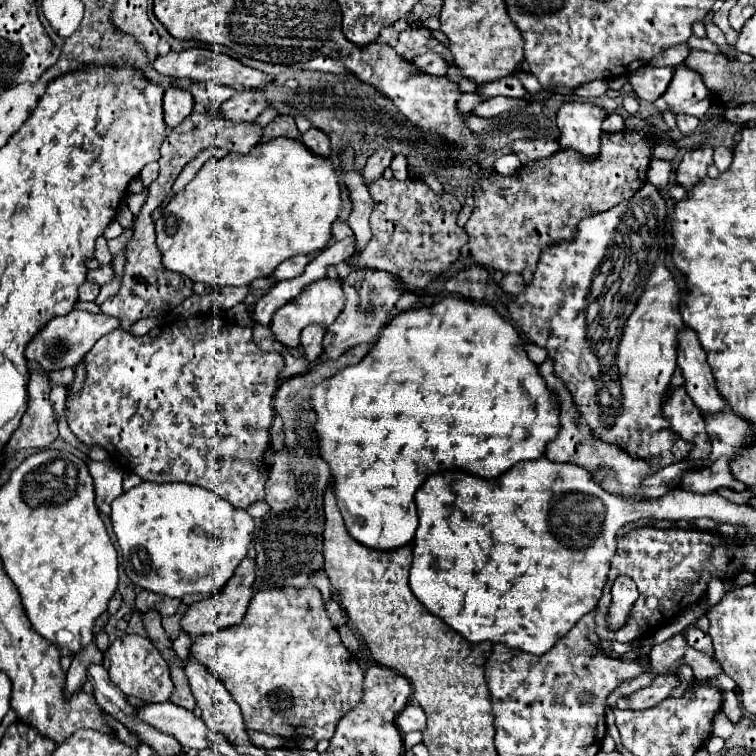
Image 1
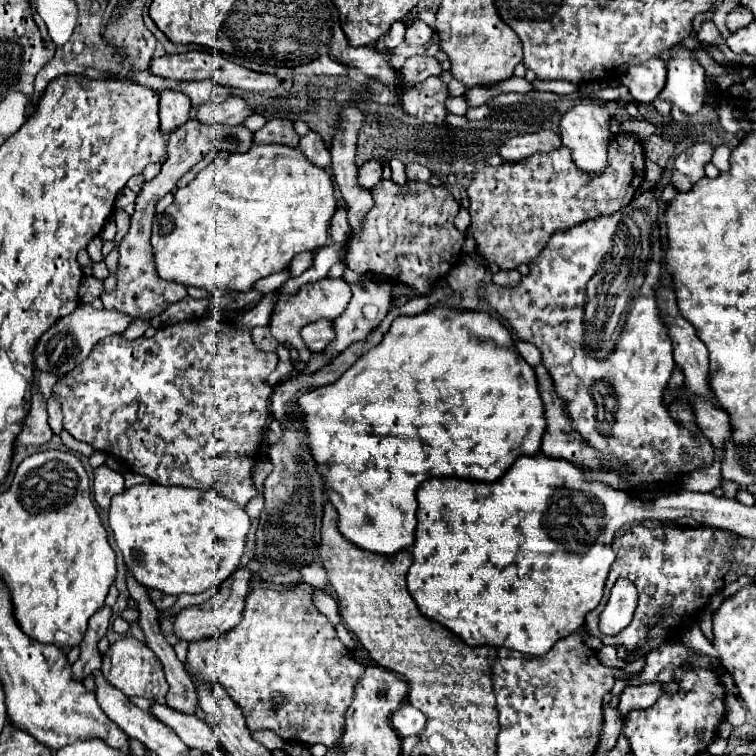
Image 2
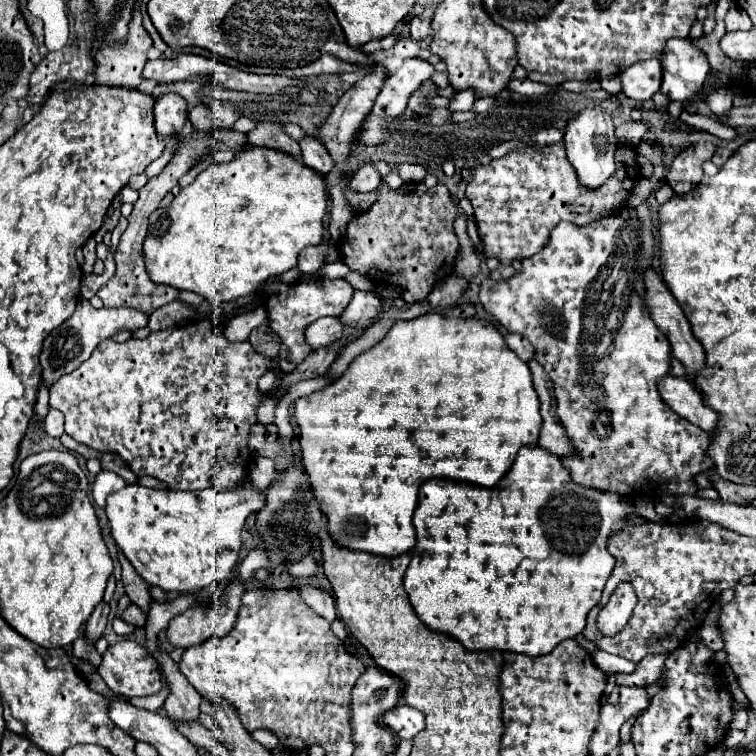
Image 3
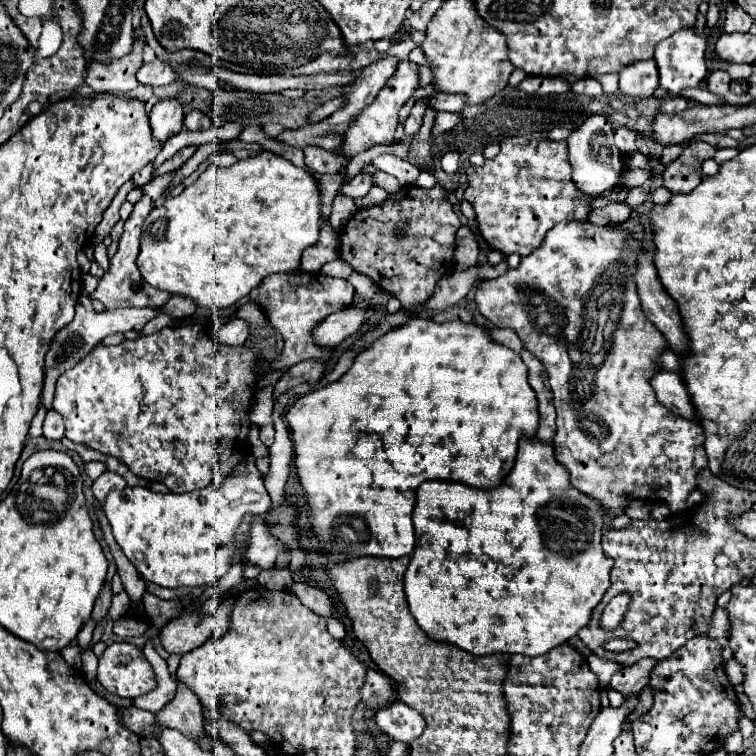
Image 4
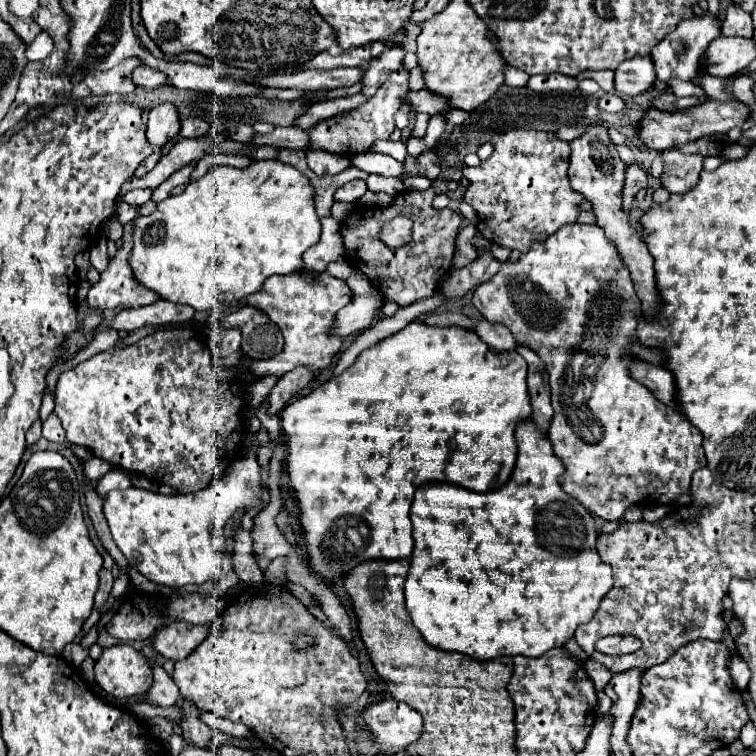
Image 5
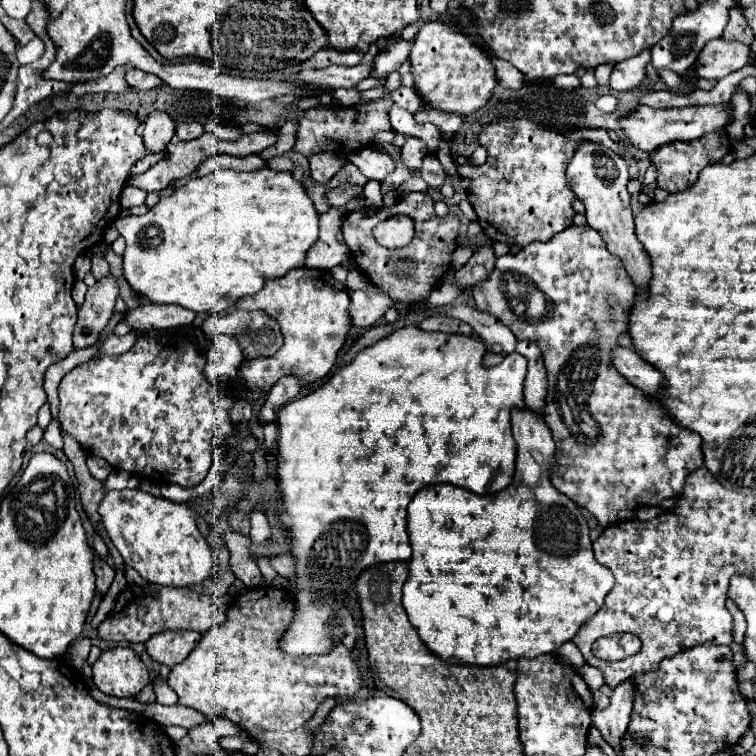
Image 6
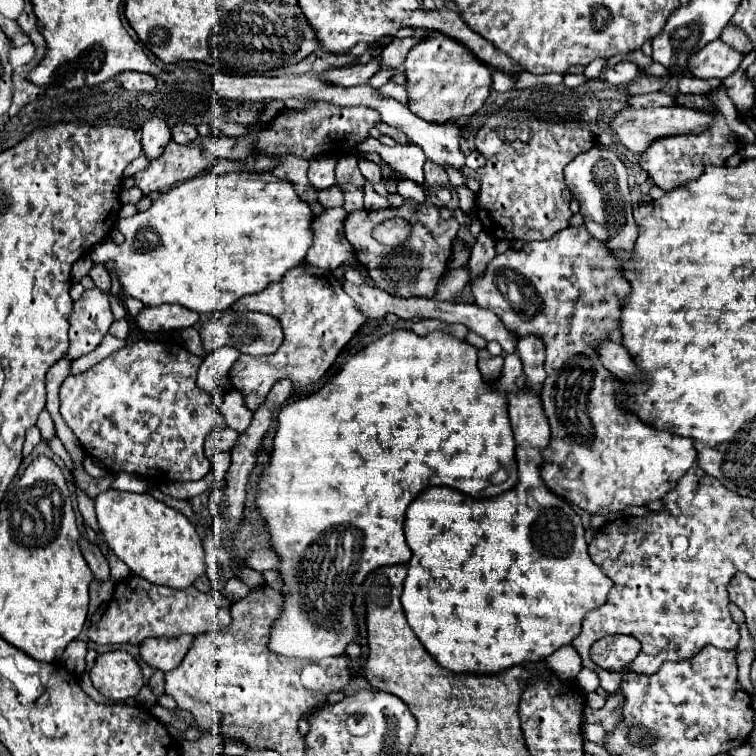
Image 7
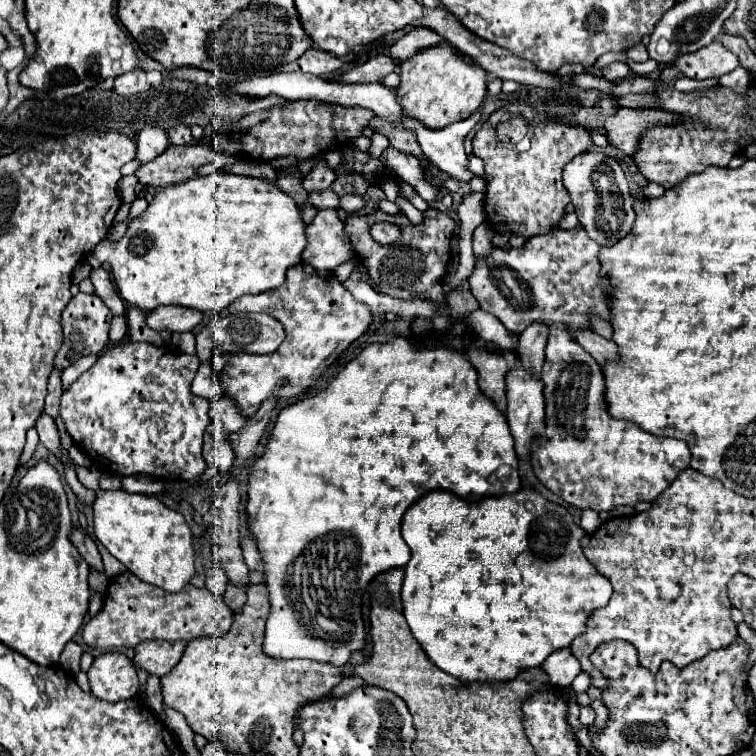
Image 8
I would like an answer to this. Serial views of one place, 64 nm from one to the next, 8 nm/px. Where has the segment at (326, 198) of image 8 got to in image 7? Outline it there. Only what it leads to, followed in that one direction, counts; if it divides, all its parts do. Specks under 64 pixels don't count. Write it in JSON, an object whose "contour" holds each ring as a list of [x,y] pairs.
{"contour":[[[330,186],[326,190],[320,190],[316,200],[322,204],[322,208],[334,208],[334,206],[342,206],[344,204],[344,194],[338,186]]]}

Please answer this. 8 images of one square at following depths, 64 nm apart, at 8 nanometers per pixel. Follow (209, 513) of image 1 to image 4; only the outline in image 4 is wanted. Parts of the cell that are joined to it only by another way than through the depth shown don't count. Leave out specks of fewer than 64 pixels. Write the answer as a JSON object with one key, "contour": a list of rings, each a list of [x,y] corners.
{"contour":[[[244,456],[234,472],[224,480],[224,484],[214,486],[210,484],[204,490],[188,492],[188,494],[158,494],[148,488],[124,488],[124,490],[112,490],[102,506],[110,526],[112,534],[126,554],[126,558],[136,566],[136,570],[142,574],[142,578],[166,586],[166,588],[178,588],[178,586],[213,586],[230,568],[232,564],[232,552],[234,552],[234,530],[242,522],[244,514],[248,512],[266,512],[270,508],[270,496],[262,484],[262,474],[256,468],[254,456]]]}

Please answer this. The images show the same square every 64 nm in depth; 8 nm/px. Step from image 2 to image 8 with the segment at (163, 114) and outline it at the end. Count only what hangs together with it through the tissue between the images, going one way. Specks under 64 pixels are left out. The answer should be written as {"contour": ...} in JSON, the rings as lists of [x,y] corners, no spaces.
{"contour":[[[148,126],[138,134],[136,142],[136,160],[138,162],[150,162],[156,156],[160,156],[168,148],[168,136],[162,128]]]}

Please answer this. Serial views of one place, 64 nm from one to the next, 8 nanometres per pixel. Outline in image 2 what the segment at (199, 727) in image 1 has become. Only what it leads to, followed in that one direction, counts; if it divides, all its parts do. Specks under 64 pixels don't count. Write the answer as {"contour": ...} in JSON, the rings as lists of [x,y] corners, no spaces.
{"contour":[[[154,704],[150,708],[150,714],[156,716],[158,720],[162,720],[164,724],[168,724],[188,748],[200,748],[208,754],[212,752],[220,752],[224,754],[222,744],[216,740],[214,732],[208,728],[208,724],[196,716],[186,716],[182,712],[174,712],[172,708],[168,708],[166,704]]]}

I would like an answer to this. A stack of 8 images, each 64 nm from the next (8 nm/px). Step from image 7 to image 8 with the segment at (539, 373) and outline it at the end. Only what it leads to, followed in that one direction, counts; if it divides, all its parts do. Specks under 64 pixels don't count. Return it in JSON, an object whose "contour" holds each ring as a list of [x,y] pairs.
{"contour":[[[532,324],[520,334],[518,350],[520,350],[520,362],[534,370],[534,366],[544,364],[544,348],[548,340],[548,324]]]}

